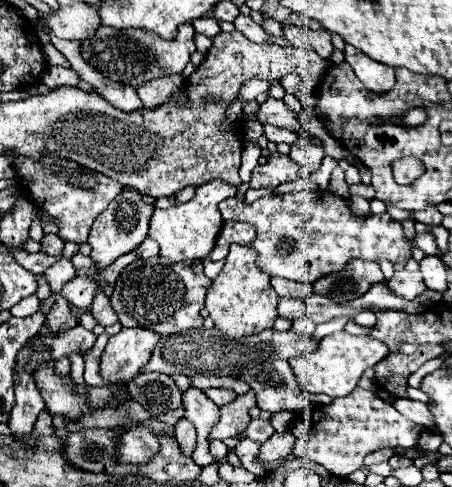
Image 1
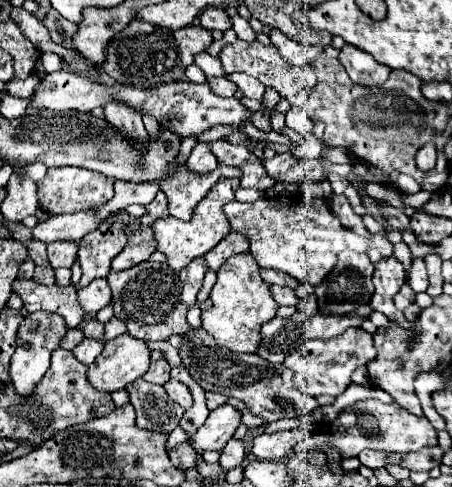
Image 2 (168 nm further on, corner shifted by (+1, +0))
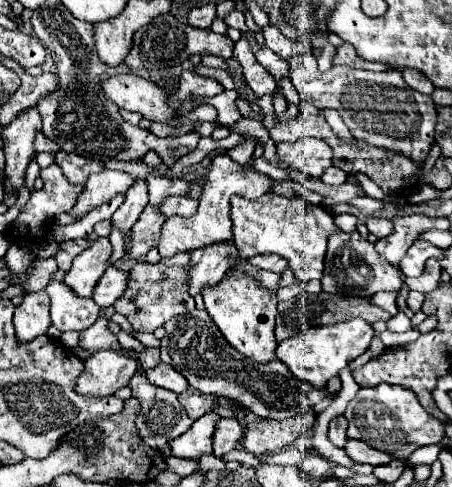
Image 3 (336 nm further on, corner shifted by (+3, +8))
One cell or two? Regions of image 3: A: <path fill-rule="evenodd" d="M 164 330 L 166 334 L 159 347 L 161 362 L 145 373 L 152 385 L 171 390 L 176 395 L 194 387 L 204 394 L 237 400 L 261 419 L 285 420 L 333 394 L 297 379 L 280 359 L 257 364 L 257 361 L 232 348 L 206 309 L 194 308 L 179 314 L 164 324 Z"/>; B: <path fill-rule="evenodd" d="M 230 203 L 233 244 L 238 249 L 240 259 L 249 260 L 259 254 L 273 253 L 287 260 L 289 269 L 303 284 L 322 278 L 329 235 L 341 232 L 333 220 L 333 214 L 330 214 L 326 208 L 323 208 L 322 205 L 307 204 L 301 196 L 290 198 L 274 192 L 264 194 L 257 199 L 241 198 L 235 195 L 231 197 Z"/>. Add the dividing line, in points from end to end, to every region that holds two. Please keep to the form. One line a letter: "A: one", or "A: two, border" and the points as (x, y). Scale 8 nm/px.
A: two, border (161, 361), (173, 367), (187, 381), (189, 386)
B: one

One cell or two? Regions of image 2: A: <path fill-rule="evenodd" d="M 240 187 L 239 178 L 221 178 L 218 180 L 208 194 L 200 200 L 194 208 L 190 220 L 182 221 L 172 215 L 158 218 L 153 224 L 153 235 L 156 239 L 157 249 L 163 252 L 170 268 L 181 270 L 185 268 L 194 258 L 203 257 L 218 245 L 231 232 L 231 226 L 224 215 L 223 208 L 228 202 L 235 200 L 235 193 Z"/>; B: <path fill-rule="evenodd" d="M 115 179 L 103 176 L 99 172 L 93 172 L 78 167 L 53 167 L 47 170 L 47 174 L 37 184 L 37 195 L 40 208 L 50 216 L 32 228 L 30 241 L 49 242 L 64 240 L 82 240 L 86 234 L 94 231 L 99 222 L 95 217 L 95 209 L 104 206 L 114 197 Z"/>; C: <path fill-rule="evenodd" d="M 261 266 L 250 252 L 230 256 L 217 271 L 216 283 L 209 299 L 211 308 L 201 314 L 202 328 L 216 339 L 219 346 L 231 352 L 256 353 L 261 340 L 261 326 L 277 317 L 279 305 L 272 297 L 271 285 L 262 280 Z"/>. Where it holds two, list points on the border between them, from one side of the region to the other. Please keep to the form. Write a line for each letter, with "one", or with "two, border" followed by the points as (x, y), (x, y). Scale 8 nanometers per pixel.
A: one
B: two, border (94, 209), (72, 212), (50, 215)
C: one

